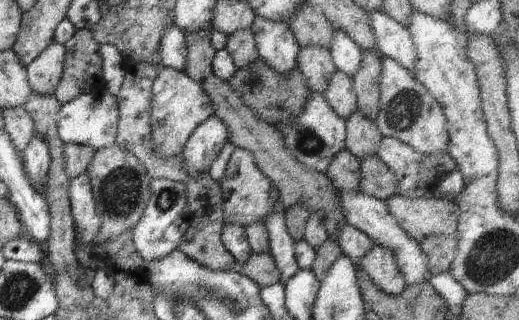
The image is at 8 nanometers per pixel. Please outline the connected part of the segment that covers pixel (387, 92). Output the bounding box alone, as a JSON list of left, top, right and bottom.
[375,56,449,155]

